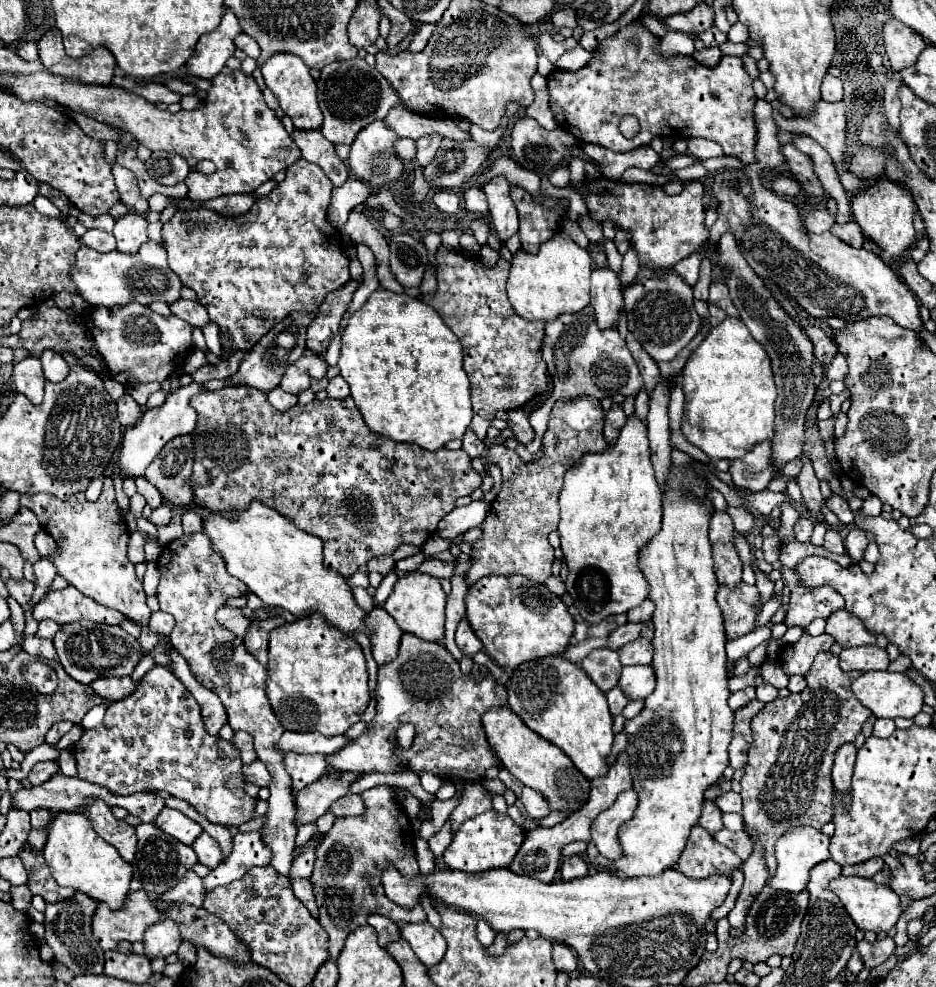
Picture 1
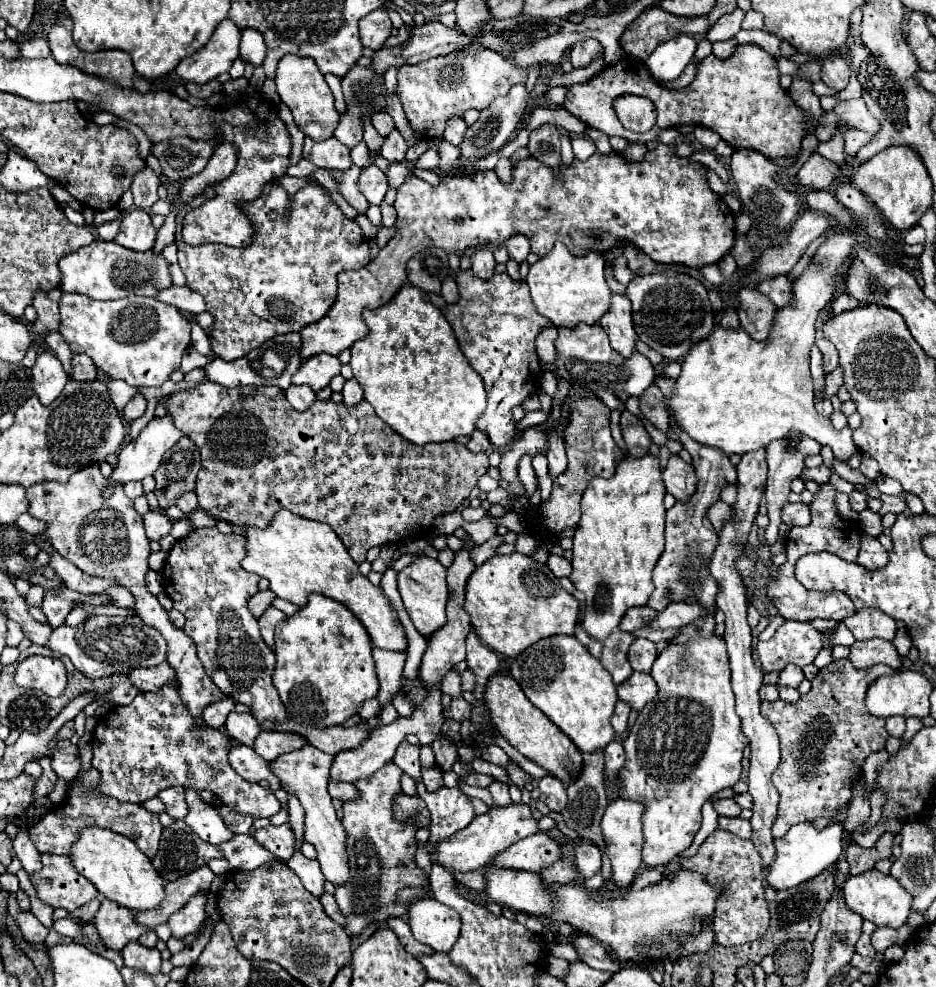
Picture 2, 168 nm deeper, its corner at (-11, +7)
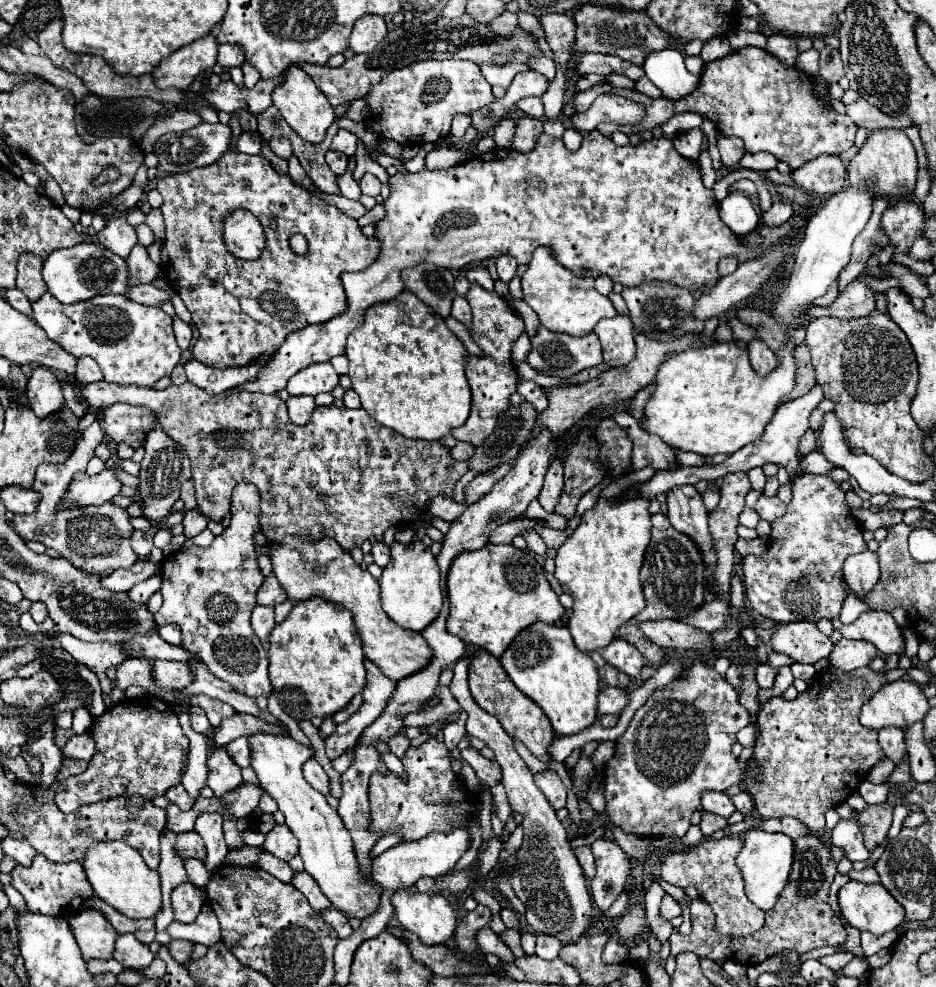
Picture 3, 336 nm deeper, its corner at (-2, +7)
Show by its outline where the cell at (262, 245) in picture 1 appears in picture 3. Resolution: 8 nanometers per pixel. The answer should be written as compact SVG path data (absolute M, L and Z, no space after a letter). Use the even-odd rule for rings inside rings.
M230 150L216 164L158 180L156 188L164 198L160 210L166 222L166 240L162 246L160 268L164 278L172 284L172 288L190 310L192 324L198 326L200 336L192 348L194 360L214 368L236 368L252 364L252 360L264 352L274 354L290 332L302 330L308 324L322 324L344 314L348 306L344 286L340 284L342 272L366 270L380 252L380 242L376 236L366 238L354 218L346 216L336 206L326 204L322 198L312 196L306 188L294 184L288 174L278 174L264 156L248 156ZM232 208L250 210L264 226L268 236L268 252L262 252L262 256L254 262L238 260L232 256L220 236L222 222L232 212ZM272 220L276 220L278 228L270 228ZM292 234L304 234L308 238L310 248L304 256L292 252L288 244ZM232 294L238 294L238 298Z

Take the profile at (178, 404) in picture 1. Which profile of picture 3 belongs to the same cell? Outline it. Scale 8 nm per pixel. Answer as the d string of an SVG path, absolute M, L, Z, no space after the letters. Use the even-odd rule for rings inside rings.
M104 470L96 476L76 472L68 486L68 492L64 494L56 510L100 506L104 502L110 502L116 494L120 494L120 482L116 480L114 470Z

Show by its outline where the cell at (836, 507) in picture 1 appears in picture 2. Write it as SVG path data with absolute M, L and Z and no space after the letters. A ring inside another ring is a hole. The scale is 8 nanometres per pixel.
M853 490L849 494L849 502L851 502L851 508L857 510L857 512L863 512L867 508L867 494L865 492L859 492L859 490Z

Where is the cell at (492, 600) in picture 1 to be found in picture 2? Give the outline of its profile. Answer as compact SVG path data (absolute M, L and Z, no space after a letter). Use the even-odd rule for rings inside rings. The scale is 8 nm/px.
M513 552L507 556L493 556L483 566L475 568L475 572L467 582L463 608L469 612L471 624L477 636L481 638L481 642L487 648L507 658L517 658L525 648L529 648L537 640L557 636L557 634L571 636L579 618L579 602L563 590L559 578L545 564L537 564L535 560L519 552Z

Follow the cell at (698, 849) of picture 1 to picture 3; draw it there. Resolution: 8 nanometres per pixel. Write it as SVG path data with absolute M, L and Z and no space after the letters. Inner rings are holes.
M726 836L720 840L702 840L698 846L686 848L682 852L666 854L660 866L660 880L688 888L694 886L702 900L706 900L716 914L716 932L748 936L764 926L764 912L756 908L744 894L744 880L736 866L736 856L742 850L740 836Z

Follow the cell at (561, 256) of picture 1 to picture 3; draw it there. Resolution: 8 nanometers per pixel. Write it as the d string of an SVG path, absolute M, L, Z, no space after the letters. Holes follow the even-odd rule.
M536 248L526 274L522 276L524 300L538 314L540 324L552 332L566 332L572 336L586 336L594 330L598 320L616 316L616 308L606 296L600 296L594 288L592 276L576 276L568 272L548 248Z

